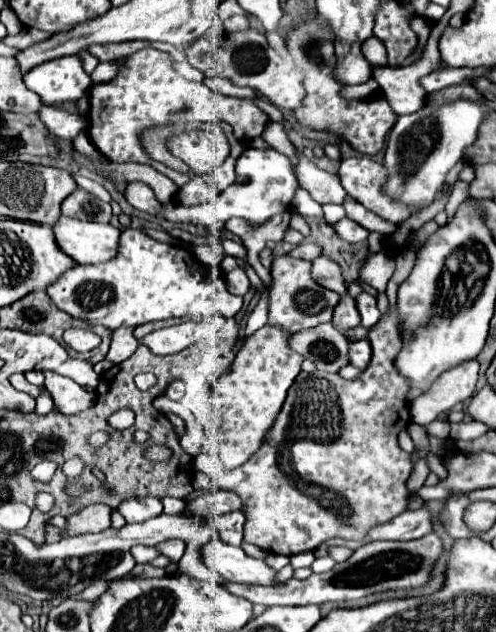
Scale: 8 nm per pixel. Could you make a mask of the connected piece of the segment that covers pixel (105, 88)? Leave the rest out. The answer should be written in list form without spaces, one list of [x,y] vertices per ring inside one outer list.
[[[146,47],[136,51],[134,55],[126,57],[124,69],[118,73],[116,79],[108,83],[92,85],[90,89],[90,109],[88,109],[88,137],[96,145],[96,149],[110,161],[136,161],[148,163],[166,177],[170,177],[178,187],[186,185],[192,177],[188,173],[174,171],[164,163],[158,163],[148,157],[146,149],[142,147],[142,133],[156,125],[182,125],[182,123],[216,123],[226,121],[232,125],[234,135],[238,141],[260,137],[270,123],[270,117],[252,101],[252,99],[238,99],[226,97],[222,93],[210,91],[204,83],[194,83],[180,77],[168,53],[156,51]]]

